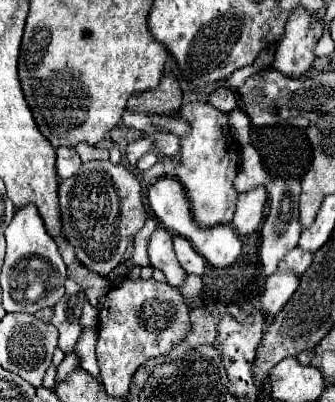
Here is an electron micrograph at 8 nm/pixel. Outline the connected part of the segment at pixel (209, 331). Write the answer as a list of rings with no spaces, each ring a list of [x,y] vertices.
[[[203,308],[190,310],[190,320],[193,322],[193,334],[189,334],[183,342],[173,346],[173,350],[169,354],[171,360],[181,358],[185,352],[189,352],[201,344],[215,344],[217,326],[215,326],[215,322],[207,310],[203,310]]]

